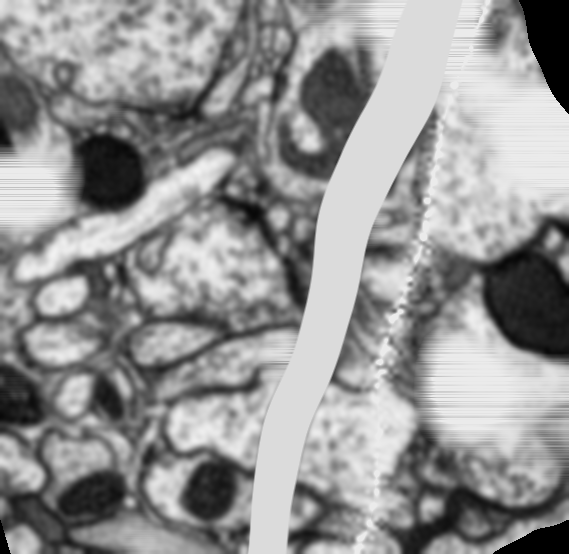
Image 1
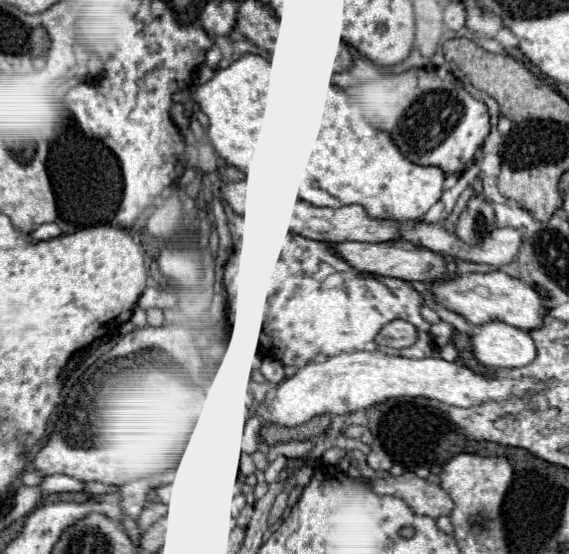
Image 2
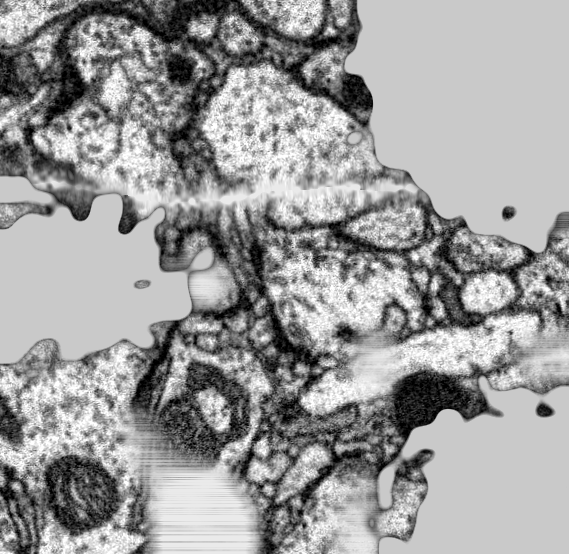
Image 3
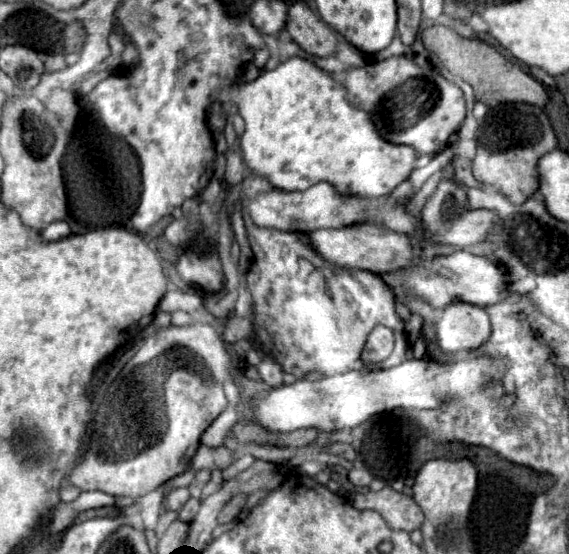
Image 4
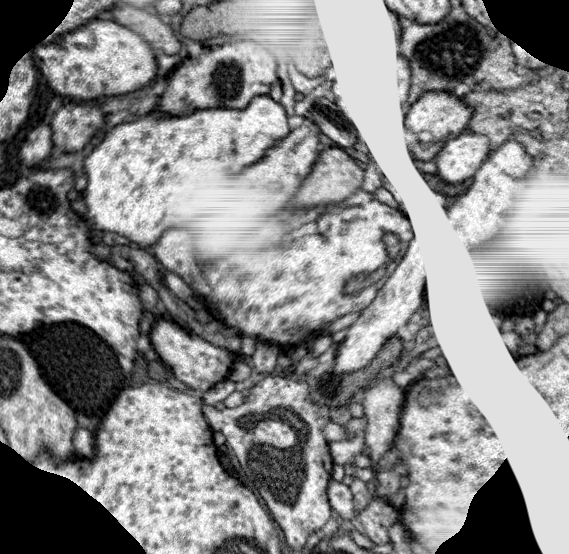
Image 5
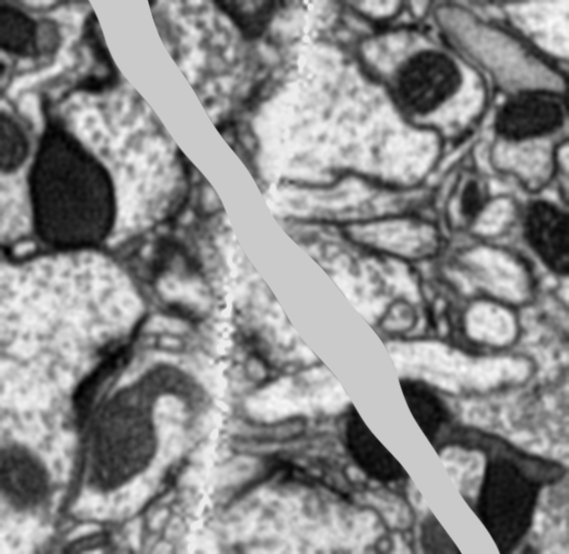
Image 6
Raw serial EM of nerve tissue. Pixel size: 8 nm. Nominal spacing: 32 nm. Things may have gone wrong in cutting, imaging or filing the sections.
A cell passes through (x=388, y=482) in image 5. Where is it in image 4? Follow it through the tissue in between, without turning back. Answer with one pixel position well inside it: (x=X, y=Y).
(x=233, y=510)

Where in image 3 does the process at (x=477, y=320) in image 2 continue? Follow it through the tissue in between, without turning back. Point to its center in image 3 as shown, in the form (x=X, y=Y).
(x=496, y=242)

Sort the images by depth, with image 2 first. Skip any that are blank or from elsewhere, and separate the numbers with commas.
2, 4, 6, 1, 3, 5

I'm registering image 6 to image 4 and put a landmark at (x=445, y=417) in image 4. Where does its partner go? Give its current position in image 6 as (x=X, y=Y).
(x=464, y=405)

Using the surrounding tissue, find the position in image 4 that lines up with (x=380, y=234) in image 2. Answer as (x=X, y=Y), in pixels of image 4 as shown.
(x=344, y=215)

